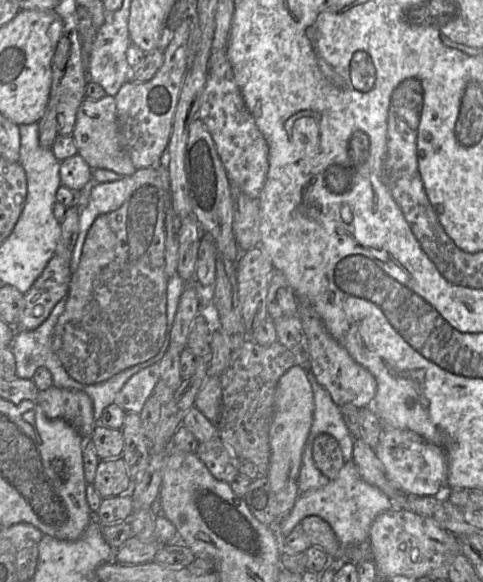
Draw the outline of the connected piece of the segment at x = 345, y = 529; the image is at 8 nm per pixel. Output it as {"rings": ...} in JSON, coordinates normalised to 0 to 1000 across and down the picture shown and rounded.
{"rings":[[[725,790],[677,833],[617,852],[605,876],[578,902],[578,924],[596,921],[631,888],[658,887],[685,904],[700,928],[745,931],[764,926],[772,897],[795,881],[797,873],[814,873],[810,859],[787,840],[756,828],[731,790]]]}

